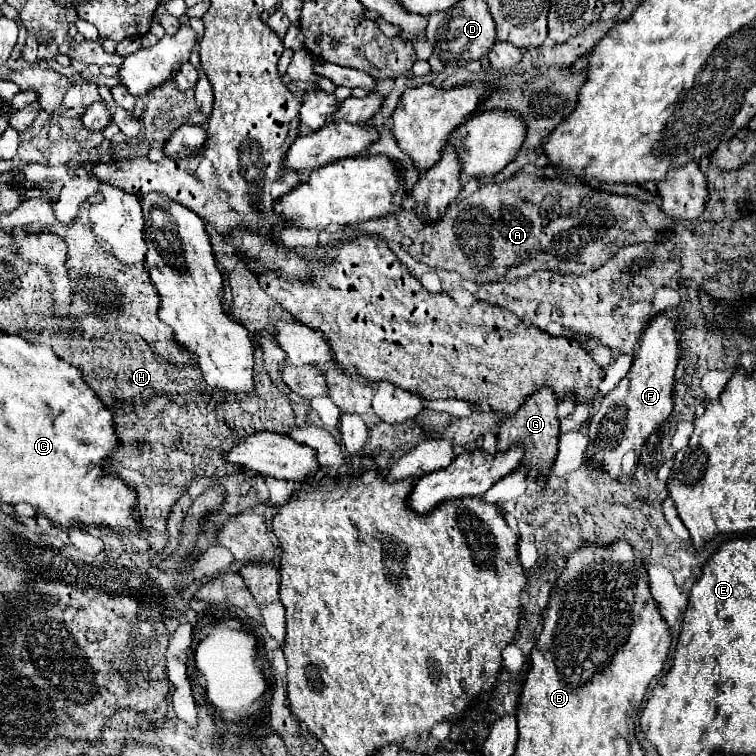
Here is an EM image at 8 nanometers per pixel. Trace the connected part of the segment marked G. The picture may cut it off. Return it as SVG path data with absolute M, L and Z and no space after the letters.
M541 387L531 397L527 397L527 401L519 407L517 413L505 415L501 419L499 433L497 433L497 451L505 451L511 445L521 443L525 447L525 455L529 459L537 459L537 463L521 463L521 465L527 467L527 471L533 473L533 475L549 473L551 465L553 465L553 459L555 459L555 453L557 453L557 439L559 439L557 403L559 401L557 401L551 387Z

